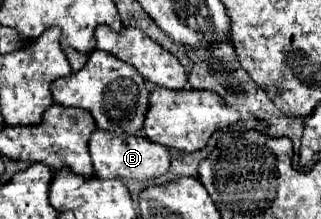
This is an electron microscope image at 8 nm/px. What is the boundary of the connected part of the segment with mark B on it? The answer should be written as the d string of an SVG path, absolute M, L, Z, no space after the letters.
M96 129L90 137L90 155L94 163L94 175L100 179L138 179L138 181L148 181L154 177L160 177L168 171L170 165L170 153L164 145L152 143L146 137L120 137L116 133L108 133L104 129Z

